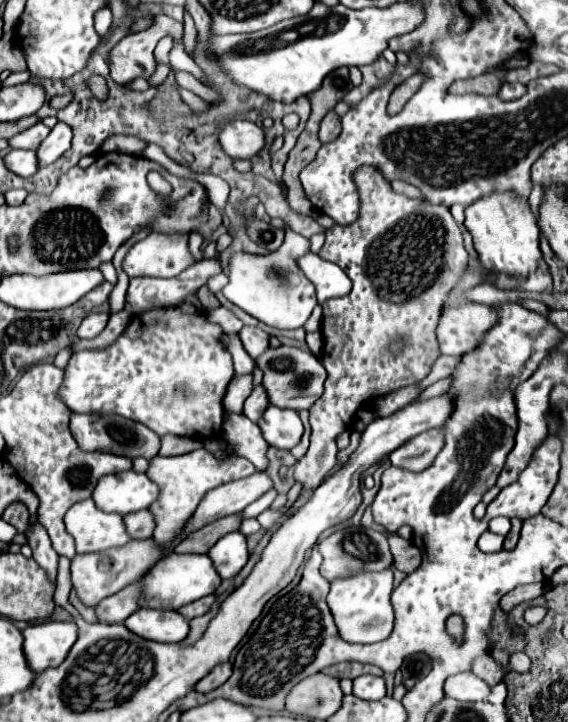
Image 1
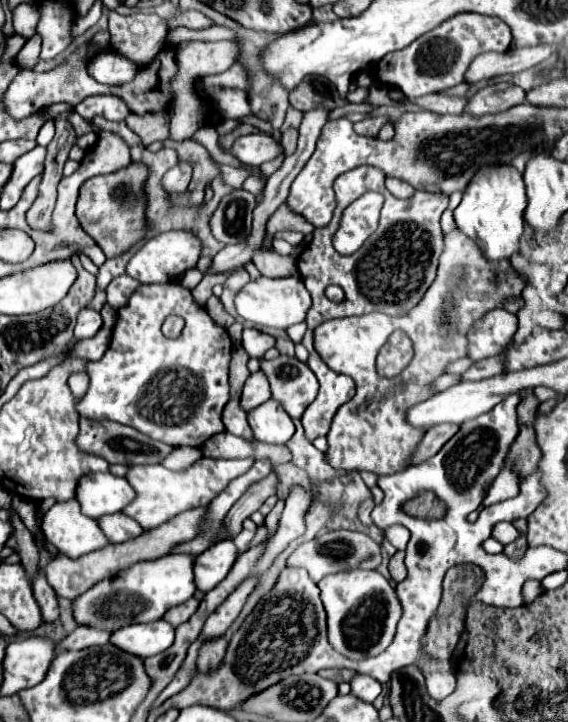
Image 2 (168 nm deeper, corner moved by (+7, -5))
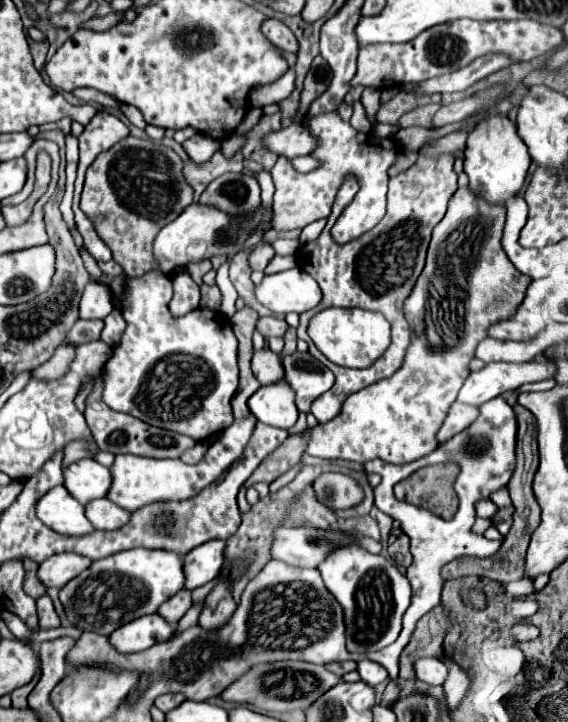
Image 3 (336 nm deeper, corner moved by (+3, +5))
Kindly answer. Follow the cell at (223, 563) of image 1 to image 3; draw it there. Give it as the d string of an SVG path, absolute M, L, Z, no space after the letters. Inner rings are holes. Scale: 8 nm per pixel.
M210 540L184 556L184 588L194 590L214 580L224 564L224 540Z

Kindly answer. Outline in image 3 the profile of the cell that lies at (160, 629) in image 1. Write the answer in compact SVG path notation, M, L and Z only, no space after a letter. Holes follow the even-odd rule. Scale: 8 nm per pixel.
M150 614L120 626L108 640L118 652L132 654L132 652L142 652L154 646L156 642L168 640L172 634L174 628L166 620L162 620L162 616Z

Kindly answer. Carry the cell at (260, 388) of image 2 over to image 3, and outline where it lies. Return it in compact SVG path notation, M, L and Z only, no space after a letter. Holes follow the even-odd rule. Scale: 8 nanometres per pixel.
M266 346L262 350L256 350L254 358L252 358L252 372L262 386L282 380L284 378L284 368L282 368L280 354L274 354Z

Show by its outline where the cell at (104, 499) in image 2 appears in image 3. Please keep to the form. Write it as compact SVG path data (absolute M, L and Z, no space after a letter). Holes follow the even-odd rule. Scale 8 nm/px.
M94 458L78 460L64 470L64 486L80 504L104 498L106 488L110 488L110 470Z

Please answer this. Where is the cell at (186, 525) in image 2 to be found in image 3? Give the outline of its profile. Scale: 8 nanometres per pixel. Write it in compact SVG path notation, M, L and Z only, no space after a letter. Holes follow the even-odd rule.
M74 552L54 554L38 566L38 580L46 588L62 588L68 580L78 576L78 572L88 568L90 562L92 560L88 560L84 556L78 556Z

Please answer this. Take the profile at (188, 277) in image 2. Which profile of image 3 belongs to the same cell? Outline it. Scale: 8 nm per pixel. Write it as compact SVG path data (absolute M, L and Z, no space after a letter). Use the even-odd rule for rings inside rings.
M180 272L172 278L174 296L168 304L172 316L184 316L198 308L200 302L200 288L192 282L192 278L186 272Z

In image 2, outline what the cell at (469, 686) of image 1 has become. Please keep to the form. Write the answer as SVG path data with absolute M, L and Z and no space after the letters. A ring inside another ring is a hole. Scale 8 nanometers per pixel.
M428 674L426 686L428 686L428 694L434 700L442 700L454 692L456 676L454 674Z

